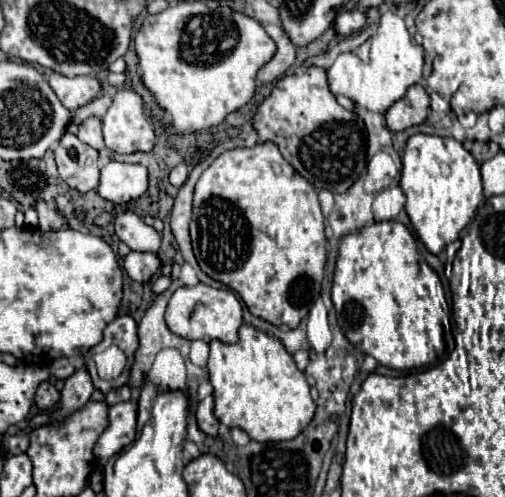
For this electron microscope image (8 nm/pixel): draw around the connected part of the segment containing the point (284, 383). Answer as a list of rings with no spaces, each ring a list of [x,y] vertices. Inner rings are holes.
[[[242,325],[238,335],[240,339],[232,345],[210,341],[208,377],[214,387],[214,417],[226,427],[246,431],[250,439],[260,443],[298,437],[316,411],[304,373],[278,339],[268,337],[252,325]]]

